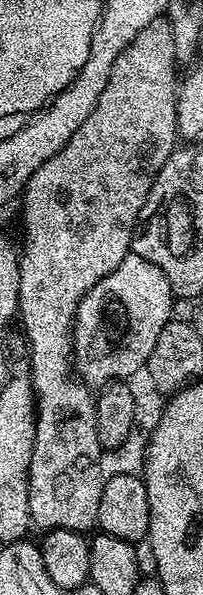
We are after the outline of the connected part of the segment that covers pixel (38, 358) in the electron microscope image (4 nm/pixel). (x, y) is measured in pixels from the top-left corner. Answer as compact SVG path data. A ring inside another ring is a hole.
M163 17L152 21L152 25L144 28L126 46L114 66L110 68L108 85L104 85L104 93L100 93L100 101L96 105L96 109L92 109L92 113L88 113L88 121L84 121L84 125L80 125L80 129L76 129L76 133L72 133L68 145L64 145L64 149L60 149L60 153L56 153L56 157L48 157L48 161L44 161L44 165L40 165L40 169L36 169L36 173L32 173L32 177L26 182L20 196L22 223L26 226L26 244L20 247L21 254L18 256L20 293L18 294L17 318L22 319L22 327L26 330L26 339L30 342L30 368L28 368L28 371L32 376L36 400L36 437L34 438L34 452L30 462L30 521L35 528L42 527L43 532L52 529L72 529L86 533L89 532L89 527L93 528L98 521L100 493L104 482L104 474L102 475L104 448L96 425L95 392L75 375L76 368L72 358L74 354L74 318L84 293L88 289L92 289L92 285L96 285L96 281L108 277L108 273L112 273L112 269L116 269L120 265L120 261L124 261L124 257L131 254L130 242L134 236L134 225L138 221L140 209L144 209L144 201L152 189L154 175L160 173L164 161L168 161L168 157L174 152L176 140L179 138L178 85L180 82L180 71L177 71L174 66L179 66L179 63L169 18Z

